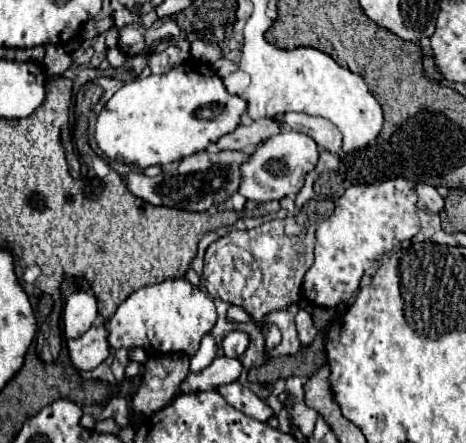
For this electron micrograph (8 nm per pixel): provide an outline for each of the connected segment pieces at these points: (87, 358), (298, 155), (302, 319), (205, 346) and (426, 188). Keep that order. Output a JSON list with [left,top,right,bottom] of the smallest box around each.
[[69,323,109,371],[239,131,319,203],[297,309,316,346],[191,335,217,373],[417,183,443,213]]

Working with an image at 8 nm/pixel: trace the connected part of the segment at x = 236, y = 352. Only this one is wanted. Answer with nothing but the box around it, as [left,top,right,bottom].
[221,331,249,357]

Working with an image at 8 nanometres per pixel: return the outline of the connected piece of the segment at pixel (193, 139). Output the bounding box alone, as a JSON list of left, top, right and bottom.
[95,59,245,167]

